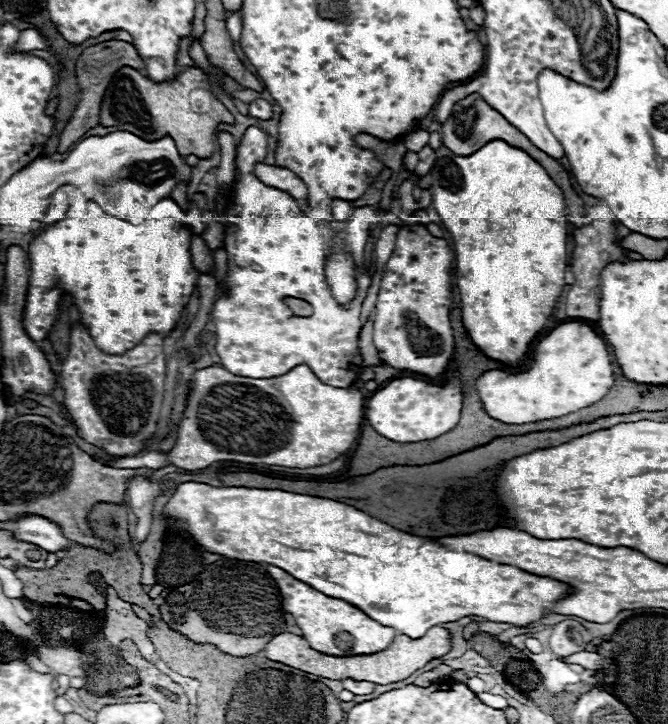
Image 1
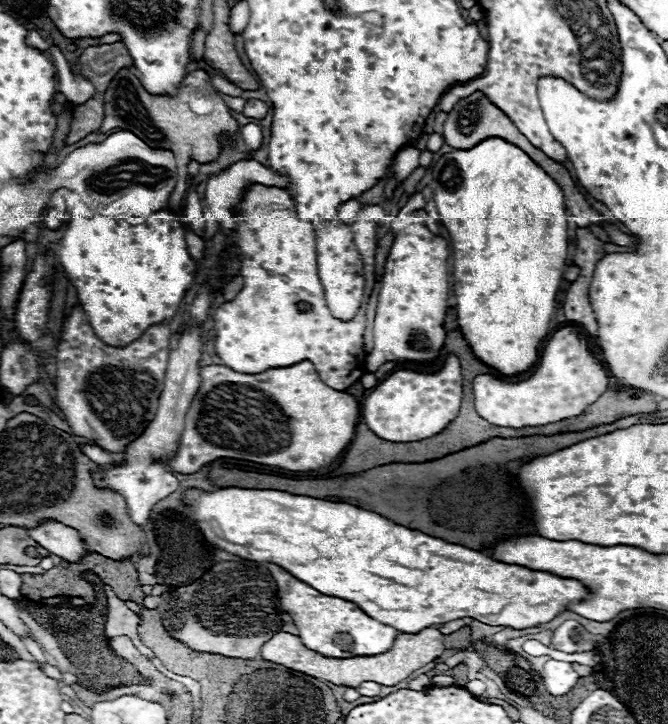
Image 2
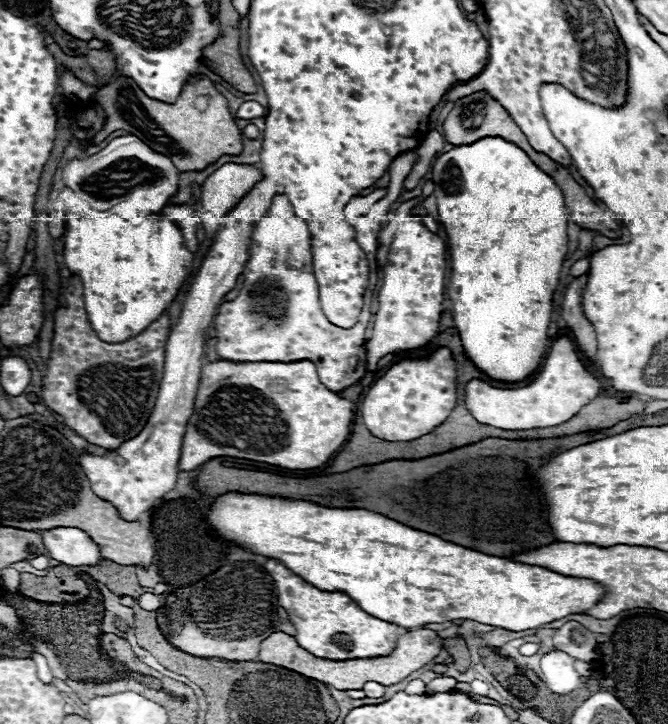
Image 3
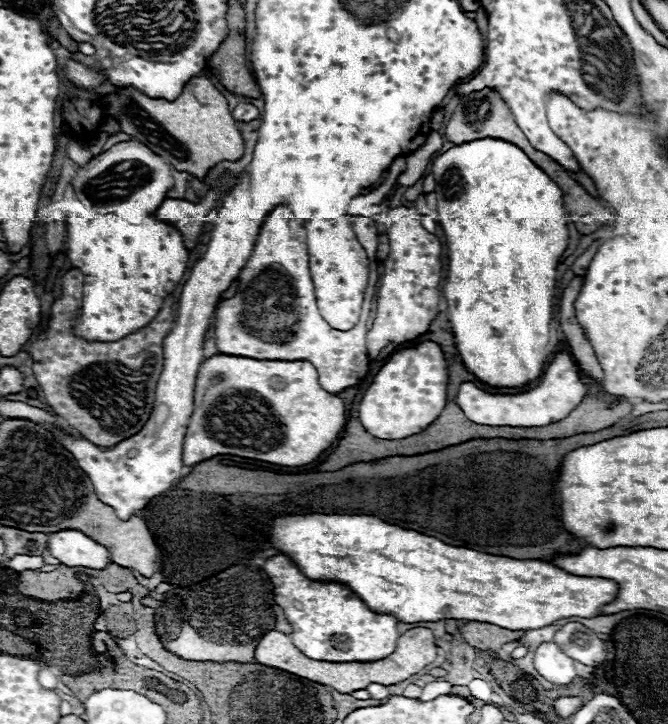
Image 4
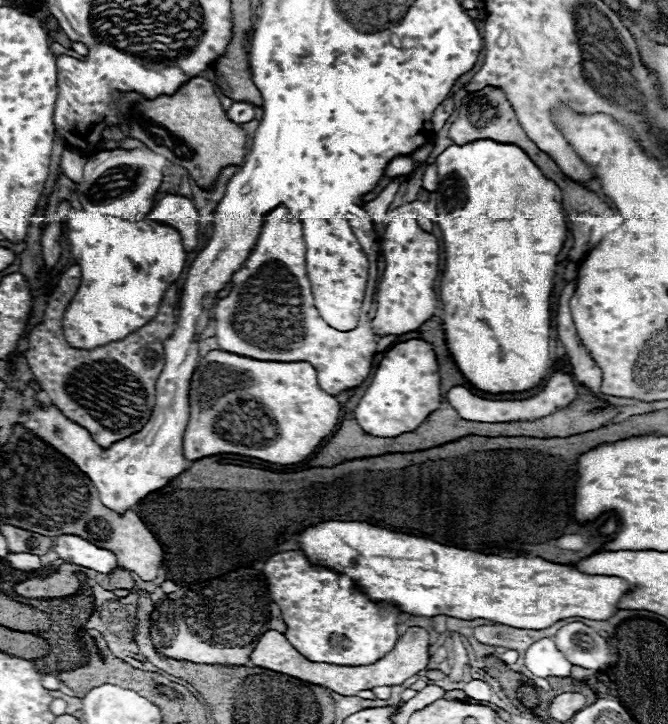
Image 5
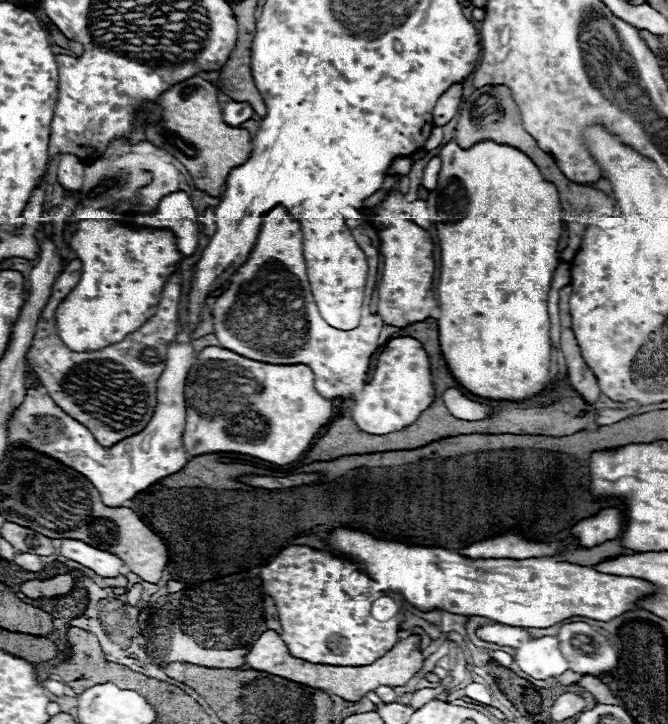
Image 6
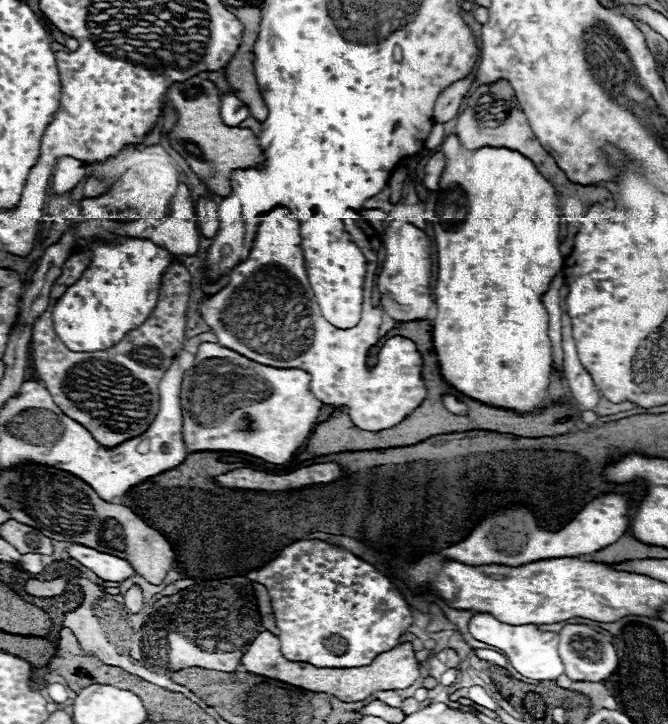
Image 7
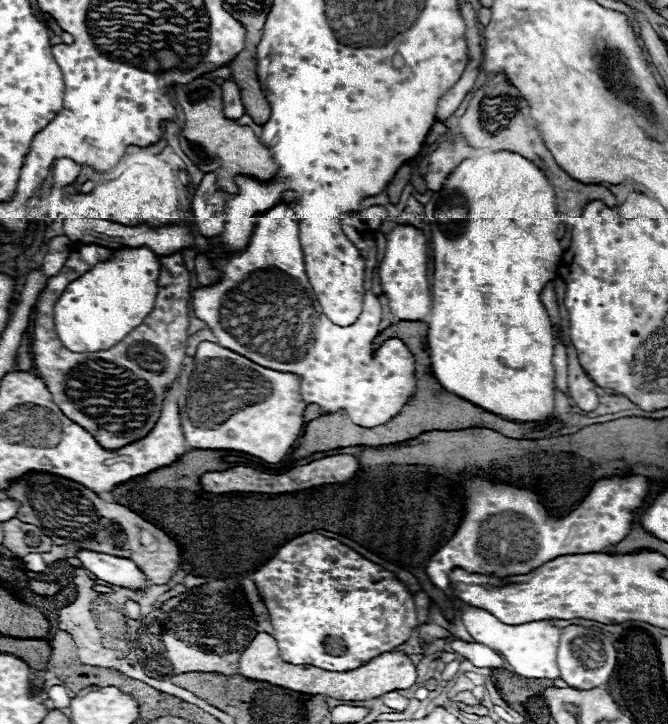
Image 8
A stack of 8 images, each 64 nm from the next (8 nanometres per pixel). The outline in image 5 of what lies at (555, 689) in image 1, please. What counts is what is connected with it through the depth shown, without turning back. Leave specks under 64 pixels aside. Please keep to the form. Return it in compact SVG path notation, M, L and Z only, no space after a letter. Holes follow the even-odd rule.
M542 638L524 652L526 668L540 678L568 678L572 664L556 648L552 638Z

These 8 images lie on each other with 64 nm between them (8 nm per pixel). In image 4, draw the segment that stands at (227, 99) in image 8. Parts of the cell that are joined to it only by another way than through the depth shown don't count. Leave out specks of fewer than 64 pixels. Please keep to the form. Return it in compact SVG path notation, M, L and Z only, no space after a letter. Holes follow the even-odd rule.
M242 102L232 110L232 118L240 120L240 122L250 122L250 120L256 120L258 116L260 116L258 108L254 104L248 104L248 102Z

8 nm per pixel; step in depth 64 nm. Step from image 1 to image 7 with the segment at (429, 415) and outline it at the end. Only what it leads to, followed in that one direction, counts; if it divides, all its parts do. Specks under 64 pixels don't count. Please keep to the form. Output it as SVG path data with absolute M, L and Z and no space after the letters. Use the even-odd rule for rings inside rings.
M274 208L262 216L250 256L230 272L228 286L224 286L218 294L210 296L208 300L200 304L200 314L206 320L206 324L212 328L212 332L216 334L220 346L236 350L238 354L266 366L306 370L312 378L310 392L320 402L332 404L332 406L348 406L352 422L362 430L386 430L386 428L398 426L408 414L412 414L428 394L422 382L422 356L416 350L414 342L399 336L399 338L386 340L386 344L378 352L376 366L368 367L368 354L370 354L370 348L380 338L378 332L382 324L382 310L372 308L372 302L370 302L370 292L372 292L372 286L376 280L376 268L378 268L380 238L376 230L360 214L350 224L346 220L346 230L368 260L368 272L366 272L366 284L364 284L366 290L364 290L364 304L362 304L364 312L358 326L340 330L340 328L334 328L330 322L326 322L324 316L320 314L320 308L314 300L314 294L306 276L306 268L304 268L298 220L292 218L292 214L284 208Z

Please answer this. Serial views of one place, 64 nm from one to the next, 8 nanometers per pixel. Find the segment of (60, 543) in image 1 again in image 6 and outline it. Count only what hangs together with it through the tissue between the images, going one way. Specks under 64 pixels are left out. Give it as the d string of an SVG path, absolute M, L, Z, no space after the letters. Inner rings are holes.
M70 538L62 540L62 546L58 552L68 560L78 562L104 578L114 578L118 574L128 572L128 566L120 558L104 550L96 550L94 546L88 546L86 542L80 542L80 540L70 540Z

